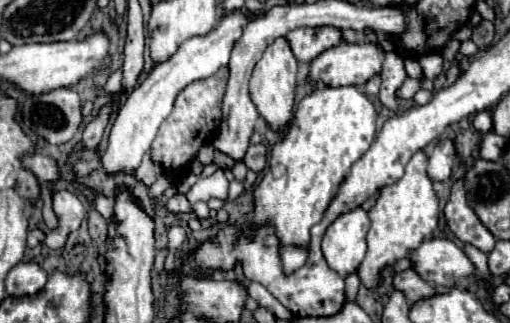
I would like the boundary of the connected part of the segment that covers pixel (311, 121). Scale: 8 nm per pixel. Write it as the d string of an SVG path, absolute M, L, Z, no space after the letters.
M319 87L309 97L303 97L295 109L293 121L287 127L281 141L273 145L269 169L271 173L265 173L261 183L253 191L253 227L271 225L275 229L275 235L279 237L281 249L281 265L283 273L293 273L295 269L303 267L309 255L309 231L313 225L317 225L323 219L323 213L327 211L331 199L337 195L339 185L347 177L351 165L369 149L369 145L375 139L375 107L367 99L363 91L357 87Z

